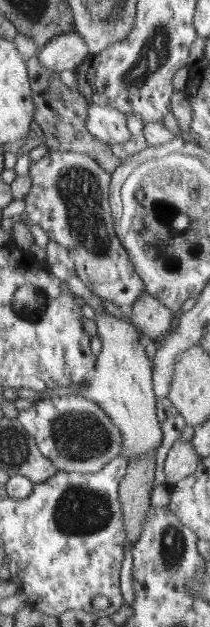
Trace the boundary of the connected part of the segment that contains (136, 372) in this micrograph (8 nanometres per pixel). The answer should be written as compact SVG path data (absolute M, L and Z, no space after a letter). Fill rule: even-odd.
M109 313L106 315L96 314L95 323L97 324L97 333L102 343L101 352L95 359L95 369L93 374L85 380L83 385L76 389L73 393L82 397L87 397L92 402L95 402L109 417L110 420L121 430L122 442L121 446L127 448L131 456L131 463L137 456L145 456L151 454L153 450L161 445L162 428L158 423L156 415L156 401L153 387L153 366L152 362L146 355L145 342L141 342L136 331L136 326L132 323L127 323L118 319Z

